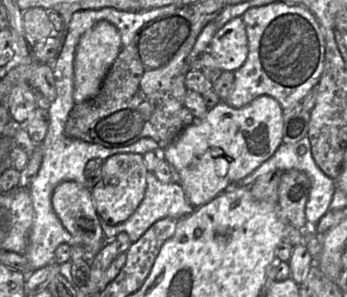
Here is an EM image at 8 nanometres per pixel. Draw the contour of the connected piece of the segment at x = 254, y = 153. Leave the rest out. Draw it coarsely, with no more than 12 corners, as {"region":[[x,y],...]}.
{"region":[[221,101],[165,148],[199,208],[283,143],[283,108]]}

